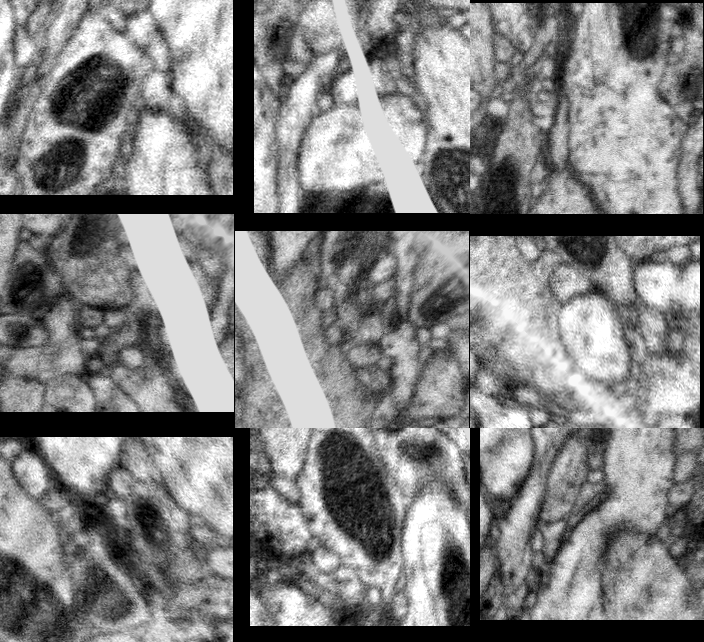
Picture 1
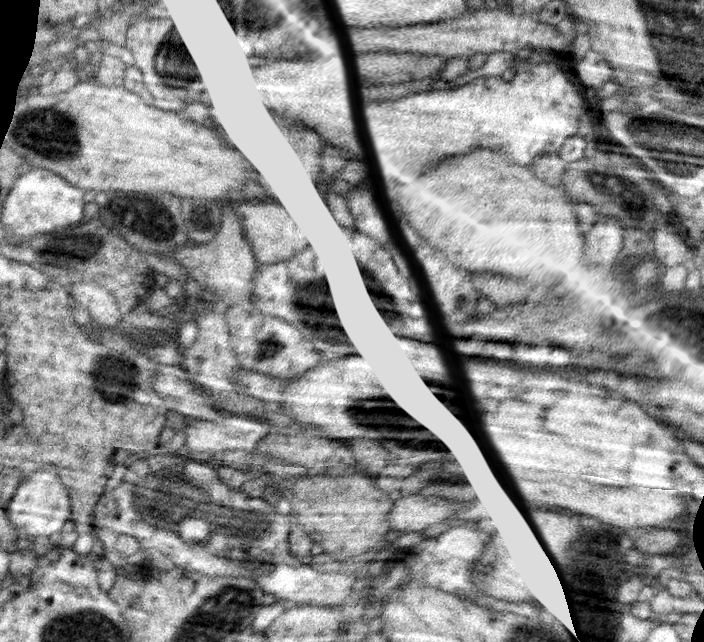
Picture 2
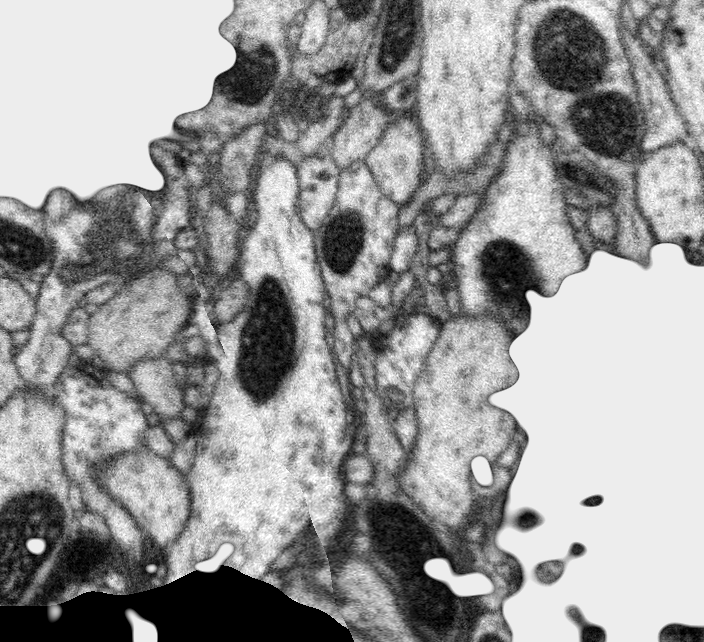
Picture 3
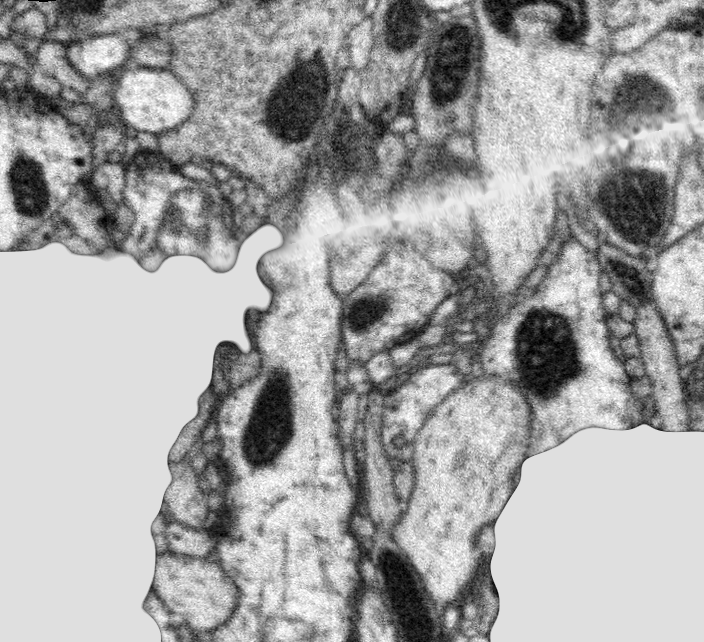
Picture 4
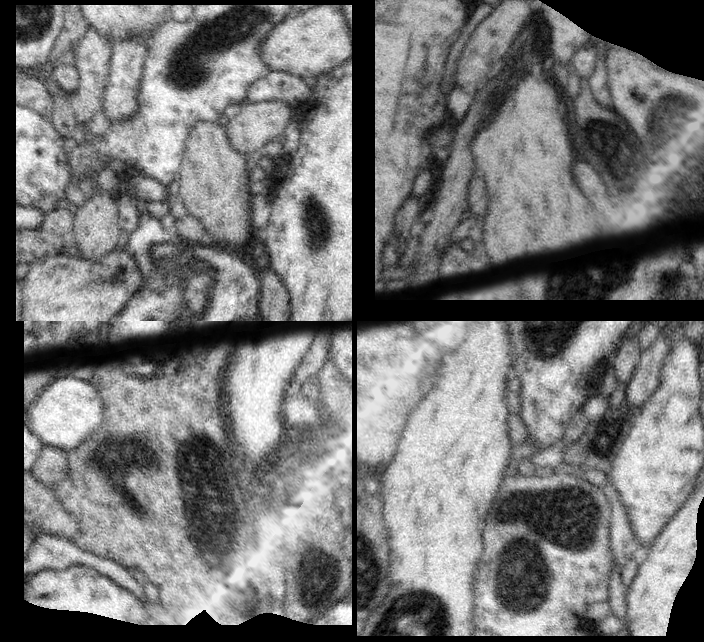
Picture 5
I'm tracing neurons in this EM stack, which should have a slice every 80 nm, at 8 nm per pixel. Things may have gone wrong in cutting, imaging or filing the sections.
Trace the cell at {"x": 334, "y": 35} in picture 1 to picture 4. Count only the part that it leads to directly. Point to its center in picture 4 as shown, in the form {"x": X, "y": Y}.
{"x": 177, "y": 483}

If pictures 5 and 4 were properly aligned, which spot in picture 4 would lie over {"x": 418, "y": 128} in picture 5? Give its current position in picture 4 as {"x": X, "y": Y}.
{"x": 332, "y": 531}

